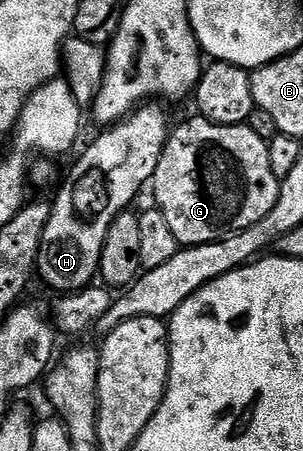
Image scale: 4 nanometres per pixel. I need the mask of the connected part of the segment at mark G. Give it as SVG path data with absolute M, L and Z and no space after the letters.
M195 115L192 121L176 128L167 138L161 159L157 163L157 171L153 178L155 185L154 204L165 215L173 235L177 235L180 246L204 245L210 241L221 241L233 233L253 227L273 207L279 198L281 179L273 175L273 167L269 167L269 151L267 141L250 124L214 125L209 118Z

